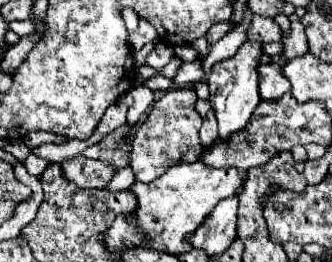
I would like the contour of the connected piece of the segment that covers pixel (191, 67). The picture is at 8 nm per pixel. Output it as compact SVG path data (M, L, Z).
M197 58L197 60L193 60L193 62L185 62L181 68L179 68L179 72L175 74L175 84L193 84L193 82L197 82L197 80L201 80L205 76L205 72L203 72L203 58Z

